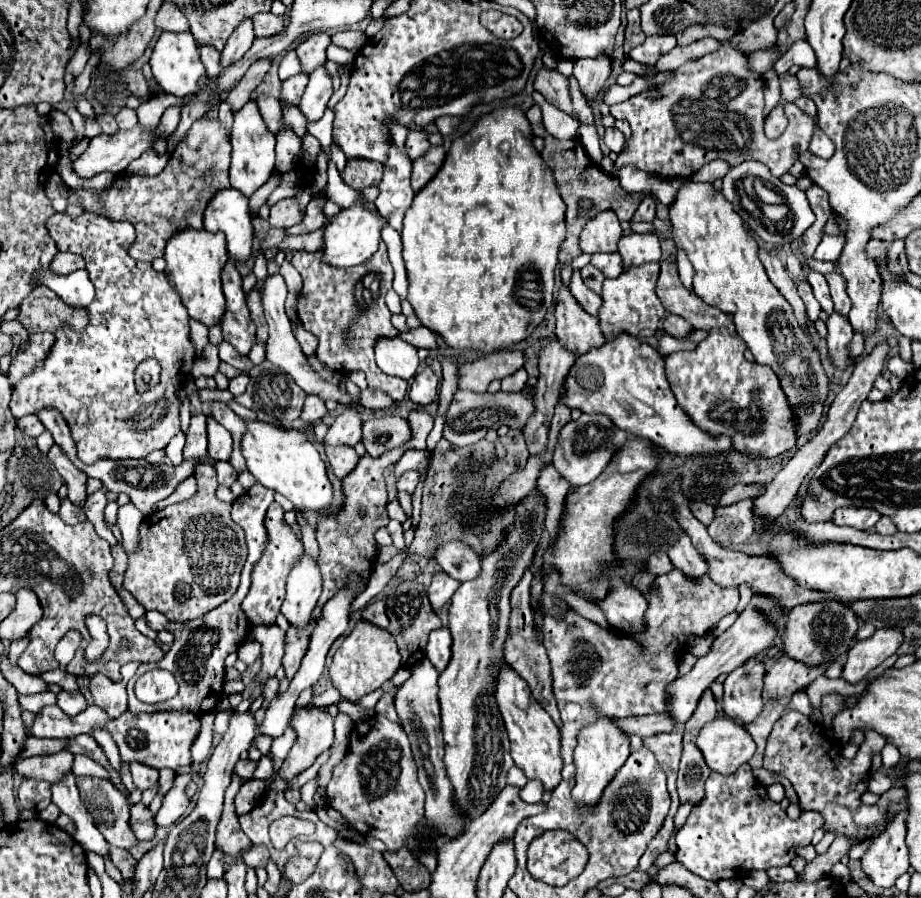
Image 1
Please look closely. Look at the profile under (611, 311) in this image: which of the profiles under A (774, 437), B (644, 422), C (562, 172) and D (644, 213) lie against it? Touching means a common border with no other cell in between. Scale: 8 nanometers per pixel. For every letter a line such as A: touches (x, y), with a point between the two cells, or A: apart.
A: touches (656, 292)
B: touches (621, 333)
C: apart
D: apart

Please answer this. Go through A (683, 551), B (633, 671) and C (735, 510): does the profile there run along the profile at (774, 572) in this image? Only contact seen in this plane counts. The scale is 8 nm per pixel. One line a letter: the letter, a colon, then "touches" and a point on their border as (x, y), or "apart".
A: touches (697, 550)
B: touches (718, 584)
C: touches (714, 540)

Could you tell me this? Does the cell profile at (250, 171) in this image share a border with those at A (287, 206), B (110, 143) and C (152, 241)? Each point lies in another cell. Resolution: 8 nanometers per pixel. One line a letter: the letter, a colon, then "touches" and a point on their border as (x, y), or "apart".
A: apart
B: apart
C: touches (229, 162)

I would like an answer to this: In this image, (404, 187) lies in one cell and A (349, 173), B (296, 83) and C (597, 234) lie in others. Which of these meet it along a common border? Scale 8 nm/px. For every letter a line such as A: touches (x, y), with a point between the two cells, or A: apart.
A: touches (382, 174)
B: apart
C: apart

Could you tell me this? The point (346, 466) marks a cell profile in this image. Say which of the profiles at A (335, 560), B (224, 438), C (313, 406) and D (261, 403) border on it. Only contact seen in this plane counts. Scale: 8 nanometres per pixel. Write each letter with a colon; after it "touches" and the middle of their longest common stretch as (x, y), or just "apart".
A: touches (353, 469)
B: apart
C: apart
D: apart

